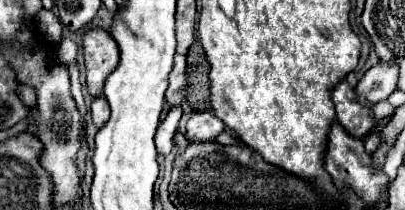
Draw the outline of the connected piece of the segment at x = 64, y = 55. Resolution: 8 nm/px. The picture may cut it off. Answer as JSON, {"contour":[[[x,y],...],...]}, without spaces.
{"contour":[[[63,38],[63,40],[57,44],[57,58],[59,58],[65,66],[69,66],[69,64],[75,60],[75,56],[77,56],[77,46],[75,46],[75,42],[73,42],[71,38]]]}

